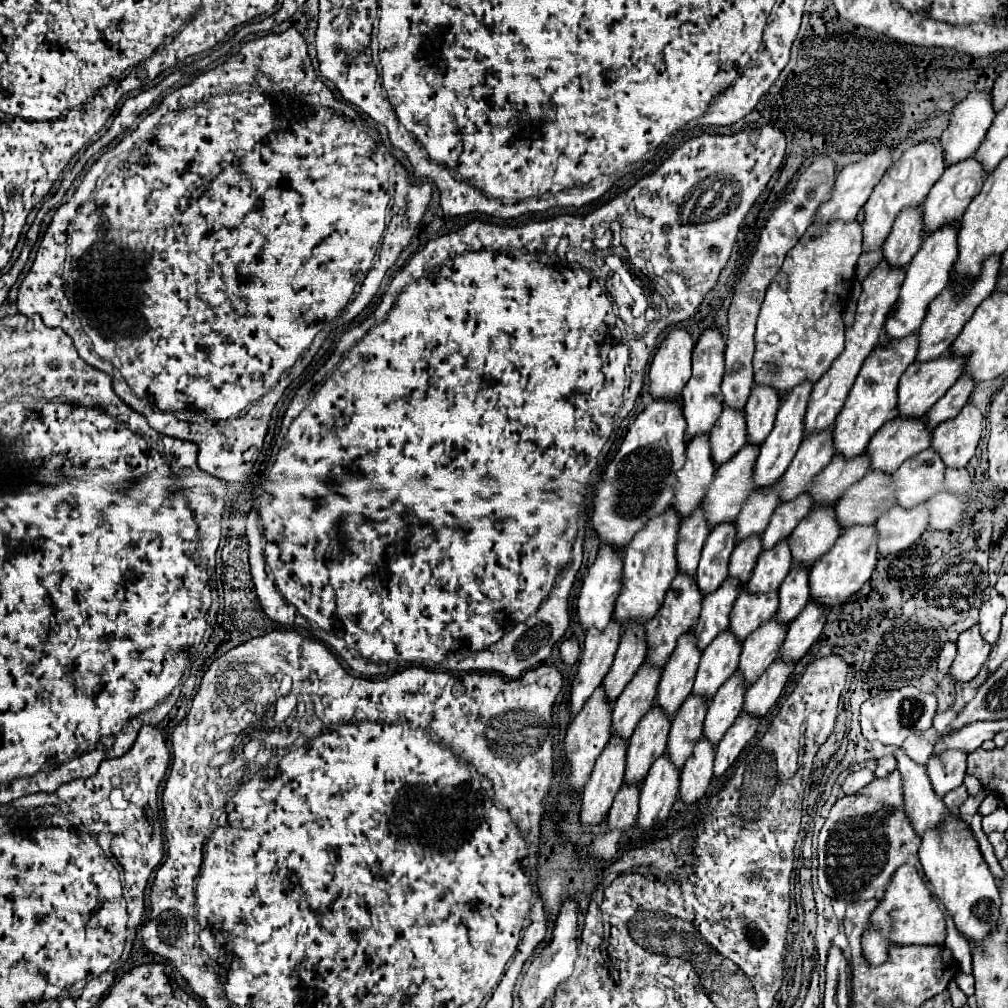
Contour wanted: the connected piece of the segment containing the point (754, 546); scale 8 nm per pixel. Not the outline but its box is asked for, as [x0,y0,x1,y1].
[729,534,761,582]

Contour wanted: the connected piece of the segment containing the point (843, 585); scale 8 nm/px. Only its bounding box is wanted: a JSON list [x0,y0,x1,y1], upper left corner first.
[811,526,877,608]

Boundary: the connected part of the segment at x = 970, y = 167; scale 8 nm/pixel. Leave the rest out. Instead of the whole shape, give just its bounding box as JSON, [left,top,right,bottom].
[923,156,987,236]

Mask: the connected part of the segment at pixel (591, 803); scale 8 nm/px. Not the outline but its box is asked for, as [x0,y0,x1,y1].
[581,734,627,826]

